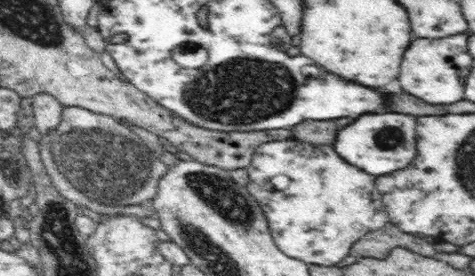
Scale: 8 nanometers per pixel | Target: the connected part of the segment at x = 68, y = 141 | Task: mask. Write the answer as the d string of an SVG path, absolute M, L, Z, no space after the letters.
M65 106L59 126L51 132L53 155L47 156L55 163L55 170L51 170L53 184L61 196L81 207L89 206L89 202L83 194L77 198L76 190L83 191L93 202L109 206L153 202L153 198L157 198L159 182L165 176L166 165L138 140L129 124L122 125L113 116L79 106Z

